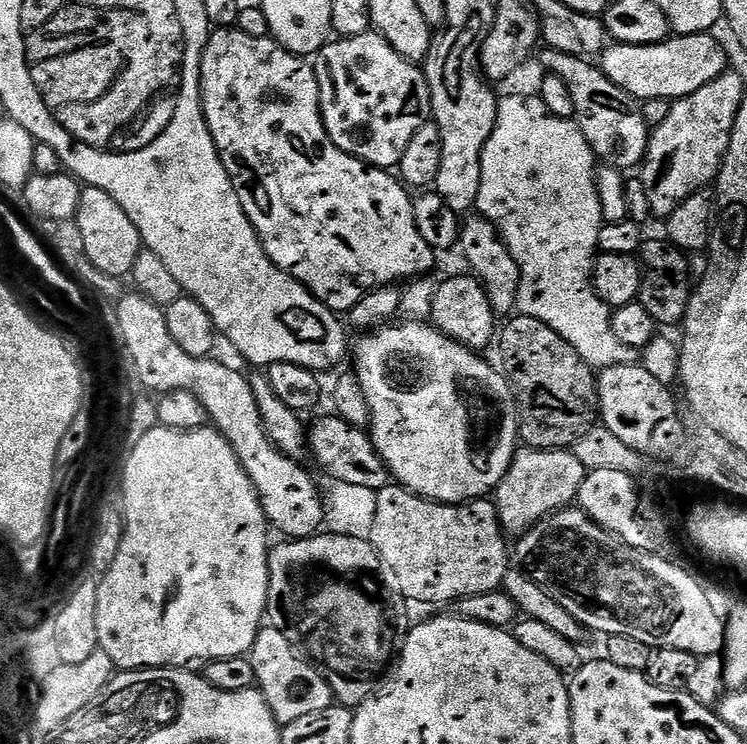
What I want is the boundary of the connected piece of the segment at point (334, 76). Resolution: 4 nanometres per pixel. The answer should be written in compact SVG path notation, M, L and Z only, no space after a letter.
M375 30L358 34L358 38L333 39L316 53L314 67L320 91L320 113L334 146L371 167L395 169L418 126L433 119L431 90L425 73L413 61L398 54L390 41Z

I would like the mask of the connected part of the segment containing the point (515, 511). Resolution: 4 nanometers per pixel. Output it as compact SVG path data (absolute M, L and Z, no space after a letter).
M525 447L520 451L524 452L507 461L494 489L497 518L508 534L523 534L544 516L569 507L579 497L586 475L586 469L572 450Z

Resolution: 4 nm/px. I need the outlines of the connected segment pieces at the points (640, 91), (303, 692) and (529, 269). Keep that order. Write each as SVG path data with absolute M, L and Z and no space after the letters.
M707 32L689 36L673 35L660 44L634 46L633 44L609 43L598 57L598 66L614 82L632 95L633 100L680 100L683 96L702 90L714 78L729 67L724 48Z
M261 627L252 644L250 659L256 675L255 687L264 695L264 700L270 706L277 724L283 726L294 722L294 718L302 718L302 714L314 714L314 710L326 710L334 702L334 696L331 686L323 680L325 677L297 651L290 636L288 641L287 634L279 632L276 628L279 627Z
M541 96L506 97L497 106L493 133L481 151L481 188L475 211L489 220L504 240L512 257L520 263L520 285L516 306L521 316L538 318L554 334L566 338L593 370L615 364L635 364L637 349L622 346L614 338L612 312L592 289L592 263L600 243L598 234L605 222L602 202L598 202L595 154L575 119L563 120L553 114Z

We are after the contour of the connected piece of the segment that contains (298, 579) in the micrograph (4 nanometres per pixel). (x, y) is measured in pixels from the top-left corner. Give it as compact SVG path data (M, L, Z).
M313 534L303 538L288 538L280 543L284 544L273 543L268 549L267 619L280 622L276 620L284 620L288 616L289 622L296 627L295 639L298 644L300 639L299 647L303 655L319 665L325 673L333 672L344 680L368 680L376 675L379 677L393 663L398 636L396 640L392 604L387 600L389 597L386 595L384 581L380 578L380 563L372 548L372 541L349 536Z

